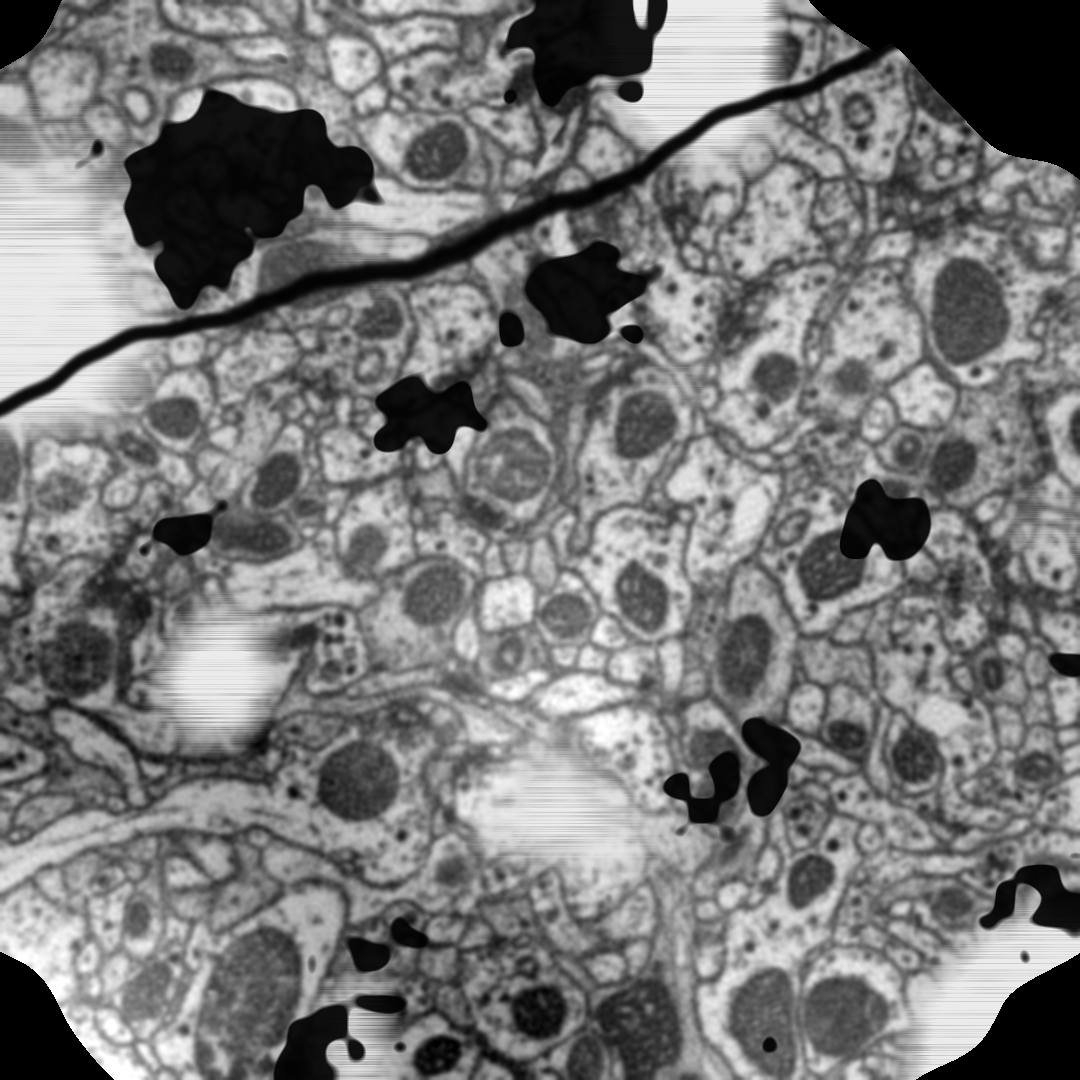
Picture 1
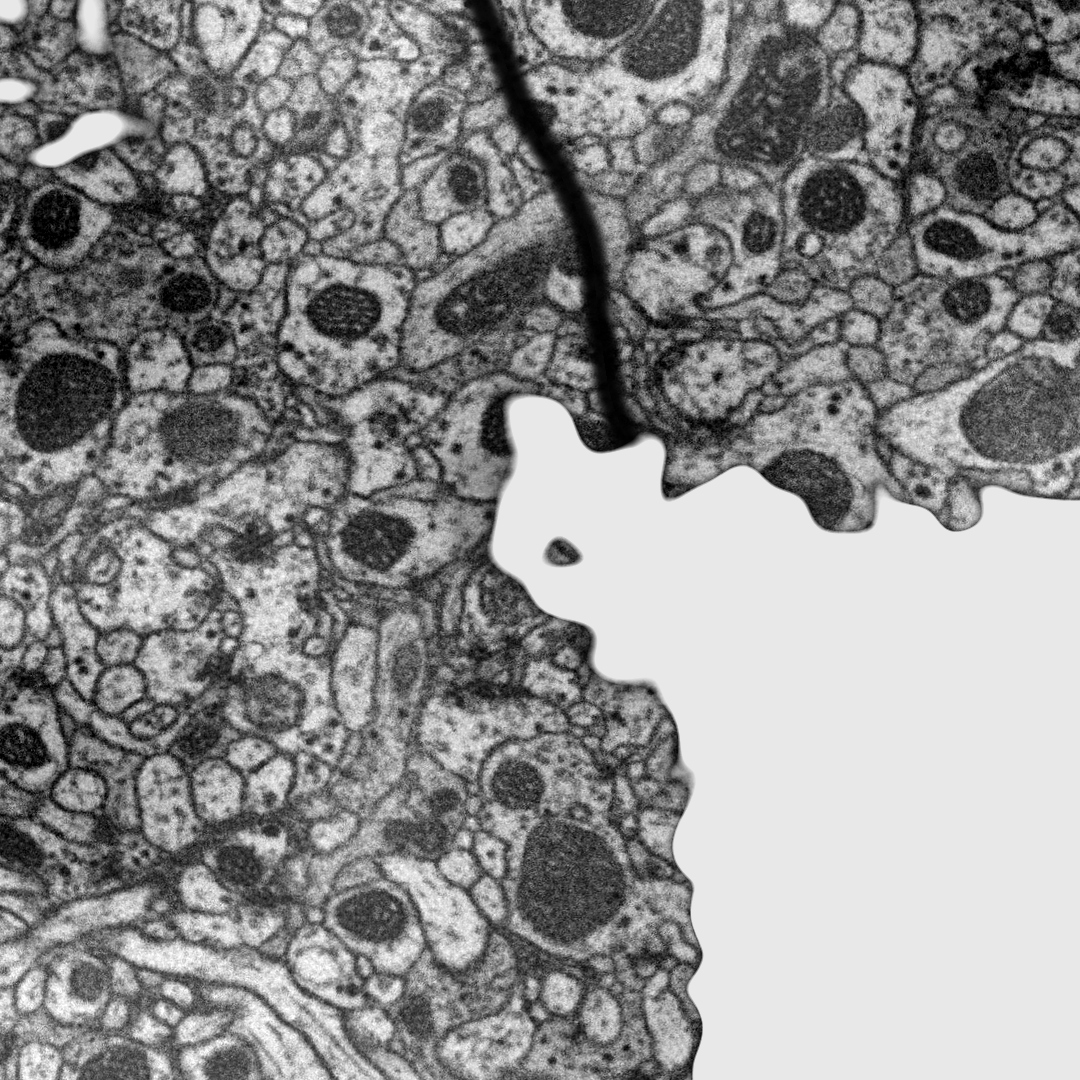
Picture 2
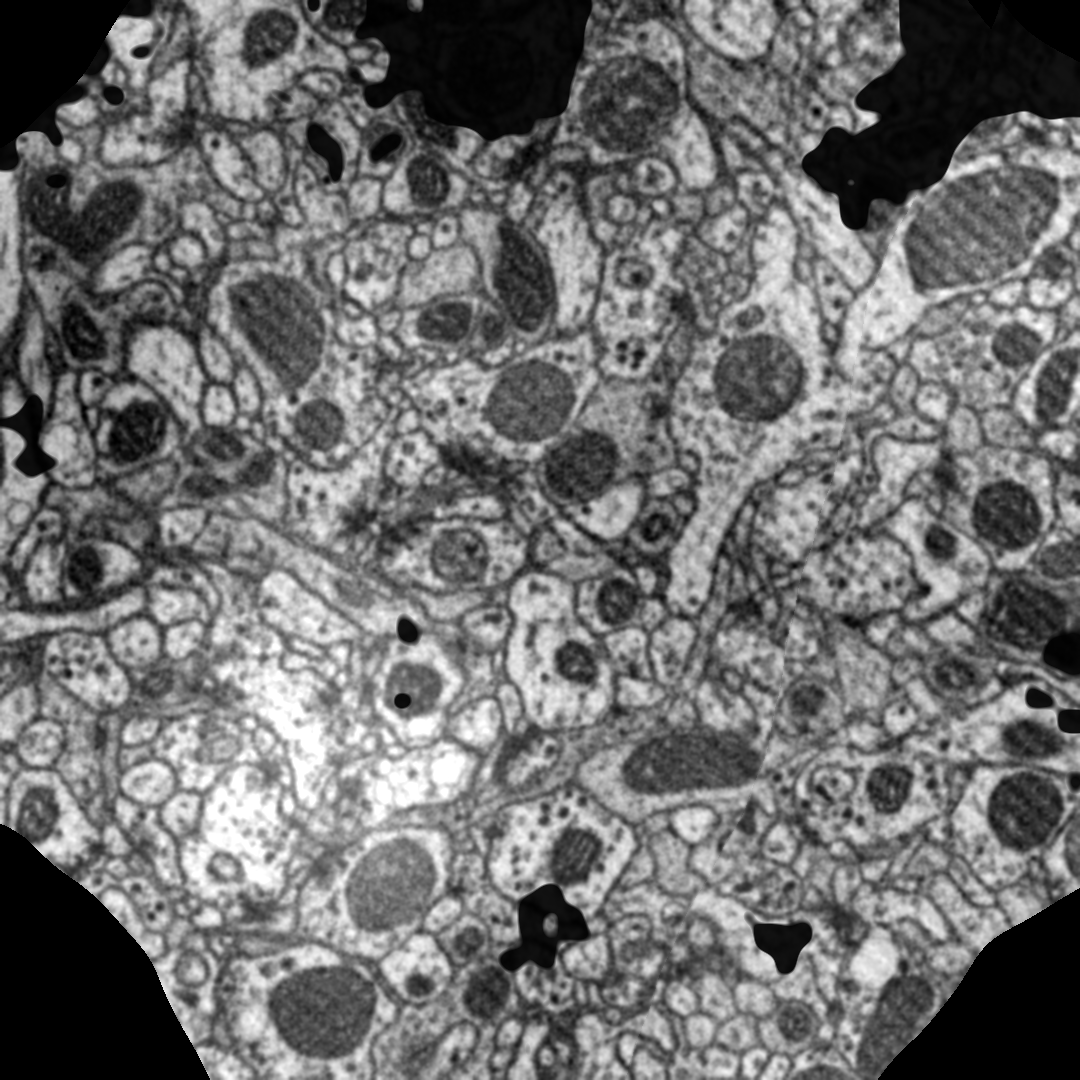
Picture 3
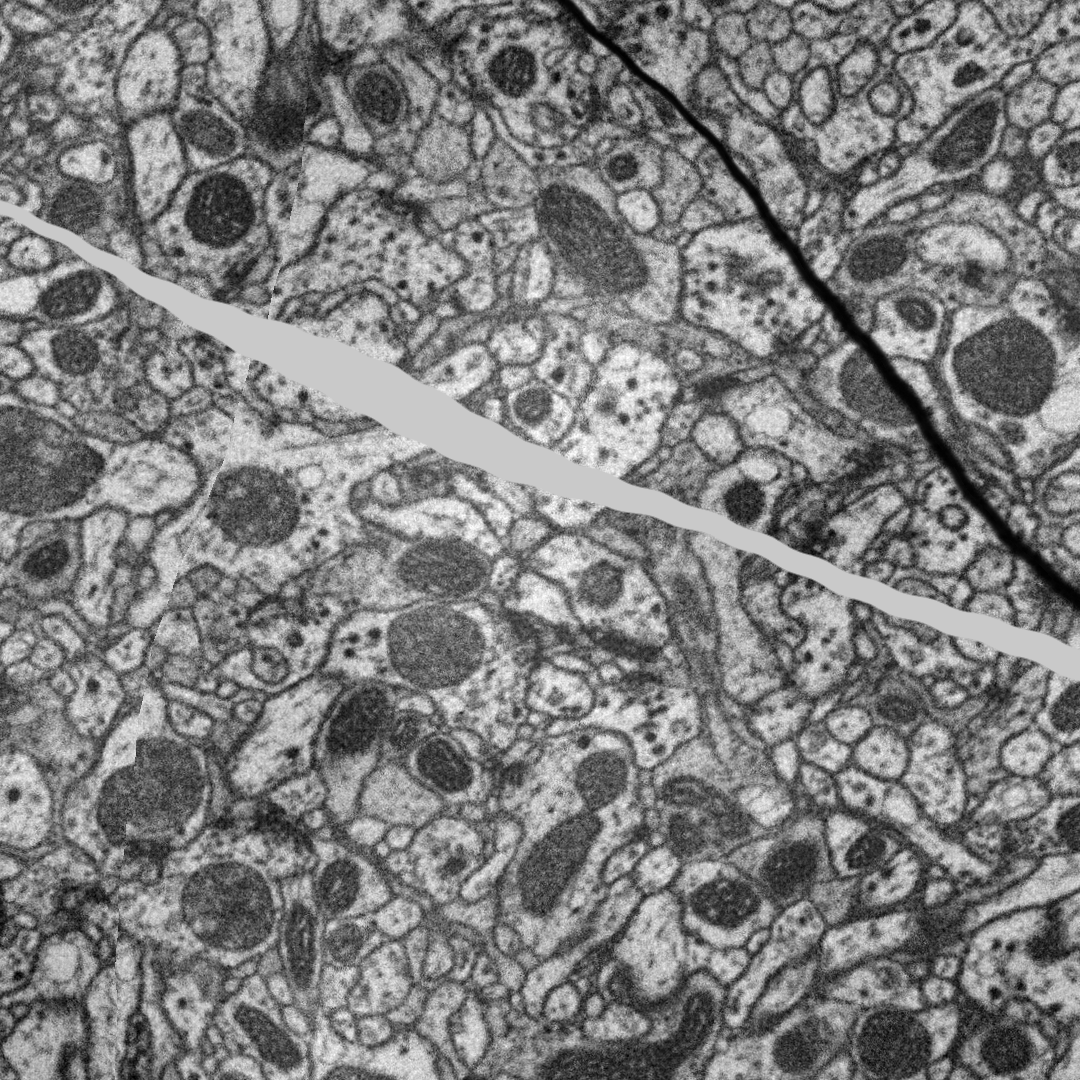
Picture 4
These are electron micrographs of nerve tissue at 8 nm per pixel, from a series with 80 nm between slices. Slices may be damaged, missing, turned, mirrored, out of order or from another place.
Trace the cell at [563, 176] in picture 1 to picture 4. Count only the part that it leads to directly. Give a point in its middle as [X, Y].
[816, 745]

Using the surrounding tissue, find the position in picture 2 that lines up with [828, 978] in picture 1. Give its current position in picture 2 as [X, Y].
[584, 33]

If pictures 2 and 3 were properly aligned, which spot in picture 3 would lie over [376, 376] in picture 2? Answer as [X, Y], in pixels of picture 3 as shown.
[543, 793]

